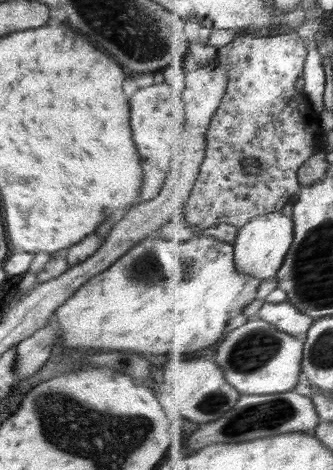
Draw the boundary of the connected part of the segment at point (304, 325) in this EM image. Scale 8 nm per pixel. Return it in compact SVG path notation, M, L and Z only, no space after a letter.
M290 301L265 303L259 312L260 318L279 326L280 330L296 336L306 336L316 324L317 319L299 308Z

